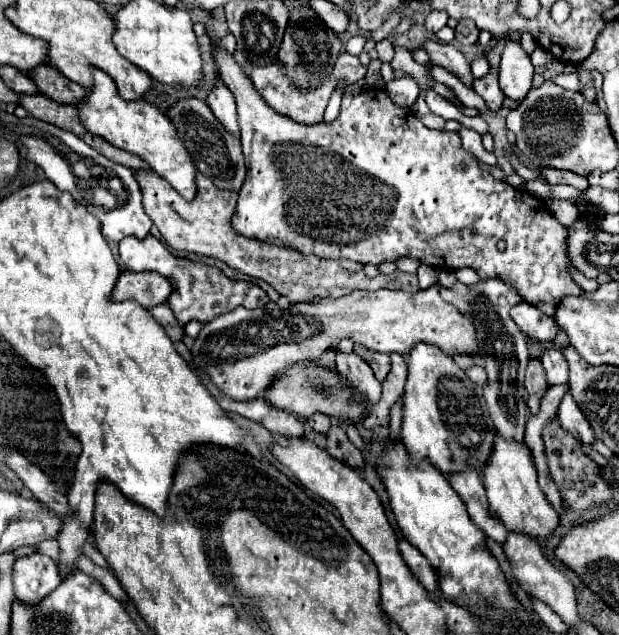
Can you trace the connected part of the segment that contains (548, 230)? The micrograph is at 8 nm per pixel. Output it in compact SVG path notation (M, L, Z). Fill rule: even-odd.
M213 42L211 54L221 80L235 96L247 162L247 178L233 216L233 228L239 234L287 246L301 254L349 258L361 264L395 262L411 256L427 266L445 270L473 268L481 280L507 280L527 304L551 318L555 318L555 304L563 296L583 294L583 288L569 274L567 228L557 222L543 200L527 190L517 190L503 180L495 180L487 170L481 170L475 156L461 146L457 132L425 128L411 110L393 104L385 88L367 88L359 94L345 92L341 112L333 122L315 126L299 124L277 114L255 92L251 78L223 46ZM499 242L505 242L505 250L499 250Z

